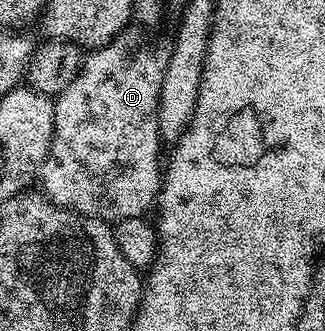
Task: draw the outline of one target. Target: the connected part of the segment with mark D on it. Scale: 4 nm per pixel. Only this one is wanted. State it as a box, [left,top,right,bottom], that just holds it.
[38,28,165,224]

